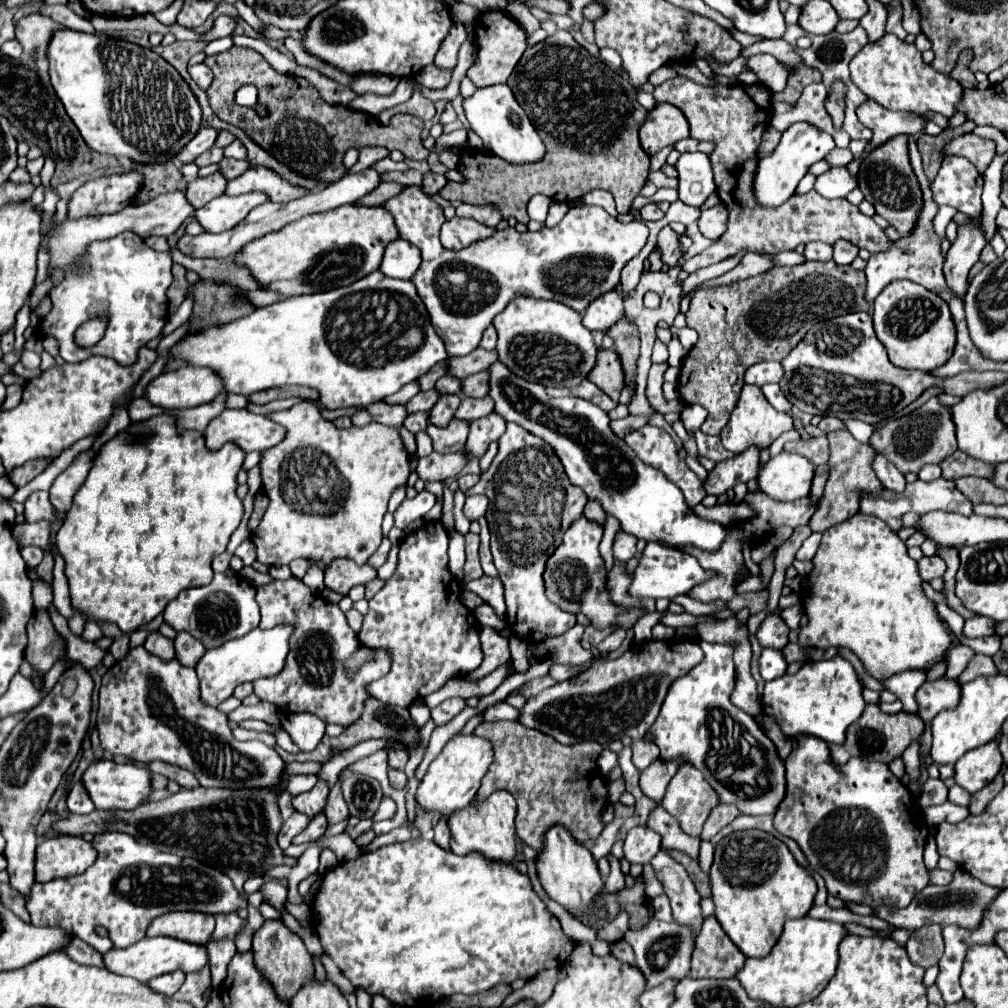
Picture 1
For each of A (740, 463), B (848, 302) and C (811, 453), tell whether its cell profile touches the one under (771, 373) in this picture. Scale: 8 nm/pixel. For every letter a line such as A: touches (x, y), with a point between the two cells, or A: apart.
A: apart
B: touches (758, 362)
C: apart

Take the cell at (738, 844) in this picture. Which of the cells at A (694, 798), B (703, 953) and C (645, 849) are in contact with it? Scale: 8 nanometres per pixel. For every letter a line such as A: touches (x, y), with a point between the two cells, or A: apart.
A: apart
B: touches (728, 936)
C: apart

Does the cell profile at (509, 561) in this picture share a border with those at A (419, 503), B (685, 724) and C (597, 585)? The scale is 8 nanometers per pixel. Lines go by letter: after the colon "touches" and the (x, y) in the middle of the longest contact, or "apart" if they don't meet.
A: apart
B: apart
C: touches (544, 570)

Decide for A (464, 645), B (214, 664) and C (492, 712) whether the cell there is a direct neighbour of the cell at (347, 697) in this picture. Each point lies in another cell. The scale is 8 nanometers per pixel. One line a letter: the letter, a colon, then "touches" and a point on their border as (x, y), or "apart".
A: touches (383, 675)
B: touches (288, 648)
C: apart

